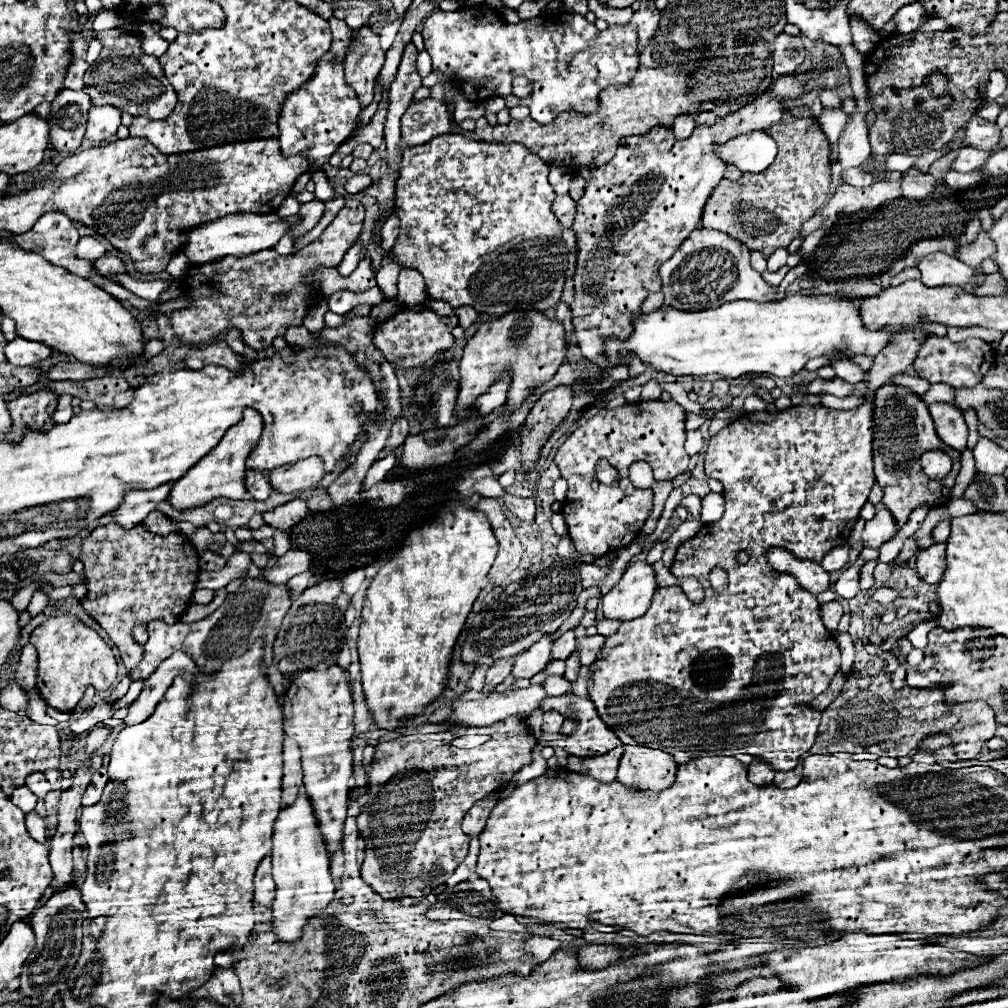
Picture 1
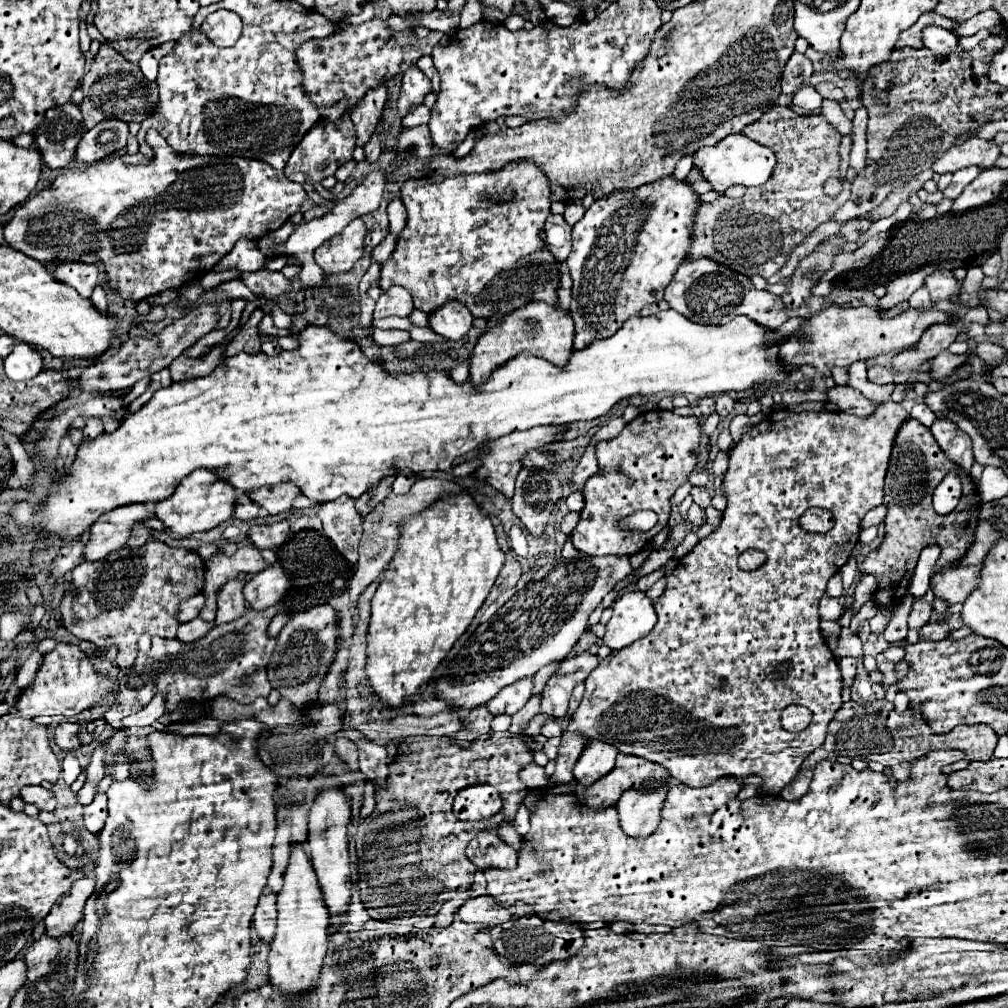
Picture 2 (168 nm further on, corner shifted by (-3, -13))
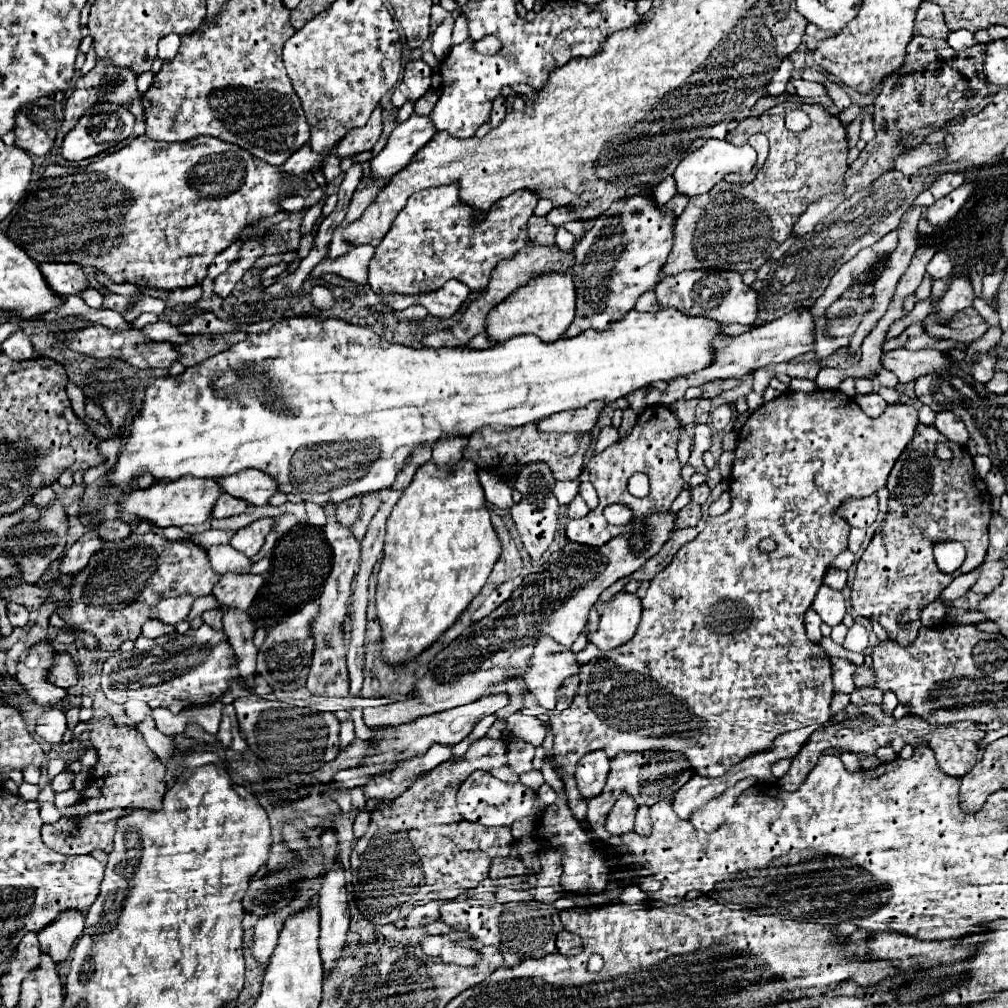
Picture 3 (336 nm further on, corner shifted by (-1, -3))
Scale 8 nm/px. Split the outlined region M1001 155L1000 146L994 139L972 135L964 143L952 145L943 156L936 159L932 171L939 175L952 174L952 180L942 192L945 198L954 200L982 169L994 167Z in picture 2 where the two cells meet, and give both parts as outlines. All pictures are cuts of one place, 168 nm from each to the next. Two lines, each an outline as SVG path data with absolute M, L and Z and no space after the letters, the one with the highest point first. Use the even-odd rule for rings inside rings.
M970 136L964 143L952 145L943 156L933 162L932 171L936 174L955 173L965 167L976 166L982 169L994 167L1001 156L1000 146L994 139Z
M965 167L952 174L952 180L944 191L944 197L948 199L956 199L961 195L963 188L969 185L973 179L977 178L978 173L981 171L979 167Z

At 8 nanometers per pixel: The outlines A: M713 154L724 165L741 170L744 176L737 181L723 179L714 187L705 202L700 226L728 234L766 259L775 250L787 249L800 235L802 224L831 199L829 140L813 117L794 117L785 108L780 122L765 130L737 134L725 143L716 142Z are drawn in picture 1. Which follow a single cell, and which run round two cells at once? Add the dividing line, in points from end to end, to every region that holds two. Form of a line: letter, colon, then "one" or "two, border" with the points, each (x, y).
A: two, border (765, 130), (776, 144), (775, 158), (758, 173), (744, 173)

